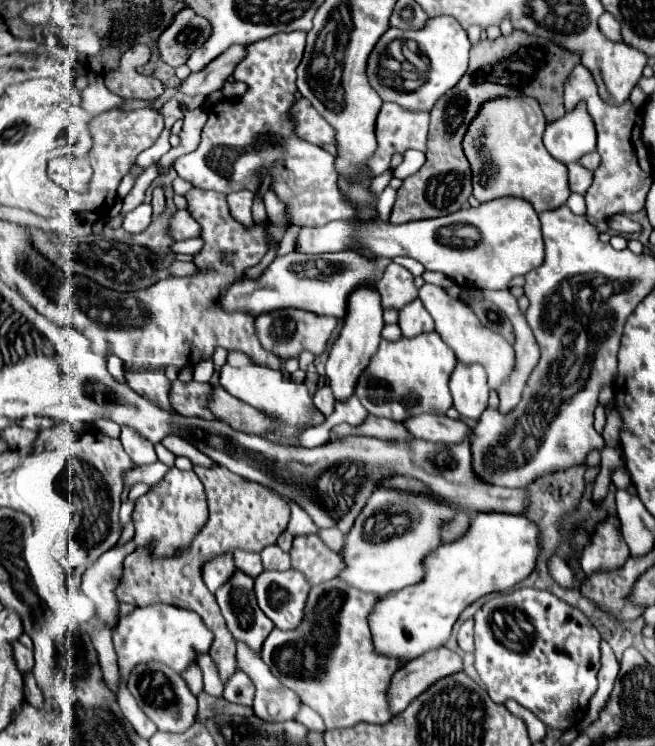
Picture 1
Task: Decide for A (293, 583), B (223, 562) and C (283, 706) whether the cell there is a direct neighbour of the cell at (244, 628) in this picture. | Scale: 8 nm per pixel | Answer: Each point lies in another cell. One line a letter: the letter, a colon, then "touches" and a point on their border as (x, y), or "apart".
A: touches (259, 606)
B: touches (227, 582)
C: touches (248, 647)

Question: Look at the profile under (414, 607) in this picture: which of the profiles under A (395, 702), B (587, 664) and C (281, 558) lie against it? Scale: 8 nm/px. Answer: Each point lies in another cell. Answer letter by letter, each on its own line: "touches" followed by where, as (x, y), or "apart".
A: touches (423, 653)
B: touches (495, 593)
C: apart

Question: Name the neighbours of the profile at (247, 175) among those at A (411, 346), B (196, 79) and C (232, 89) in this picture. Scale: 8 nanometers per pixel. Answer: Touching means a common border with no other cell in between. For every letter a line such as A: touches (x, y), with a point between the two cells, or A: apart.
A: apart
B: touches (240, 61)
C: touches (240, 93)

